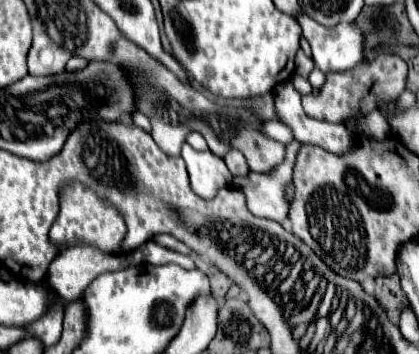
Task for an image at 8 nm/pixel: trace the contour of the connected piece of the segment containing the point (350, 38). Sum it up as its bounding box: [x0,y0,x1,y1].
[300,16,362,72]

